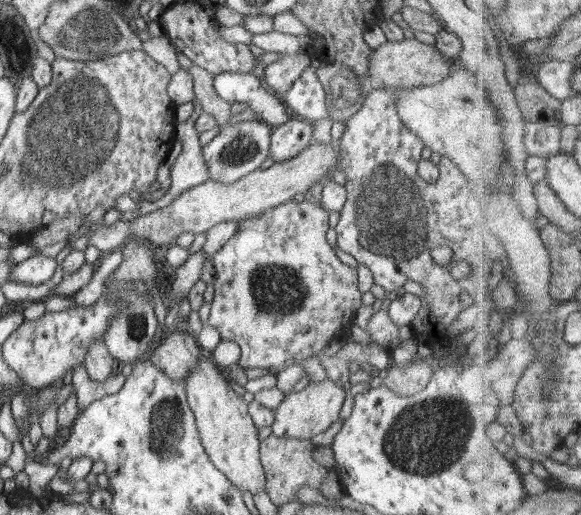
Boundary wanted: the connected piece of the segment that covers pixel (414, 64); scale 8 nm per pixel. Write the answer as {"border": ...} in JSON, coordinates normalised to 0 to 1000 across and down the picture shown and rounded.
{"border":[[[695,74],[692,80],[666,80],[639,97],[633,146],[647,167],[709,171],[750,163],[750,157],[768,153],[768,142],[775,142],[776,132],[778,120],[745,87],[730,85],[716,74]]]}

